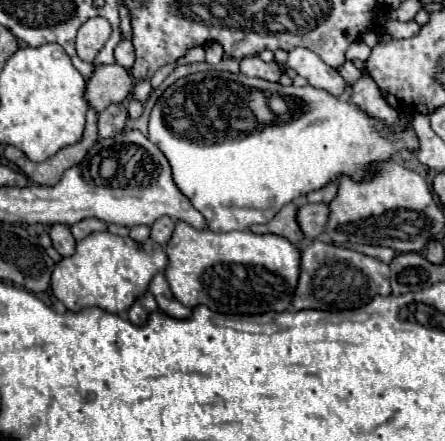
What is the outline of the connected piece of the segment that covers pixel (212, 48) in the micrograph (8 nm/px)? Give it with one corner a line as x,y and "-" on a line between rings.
208,42
204,48
206,48
206,62
208,64
218,64
222,60
224,50
222,50
222,46
218,42

